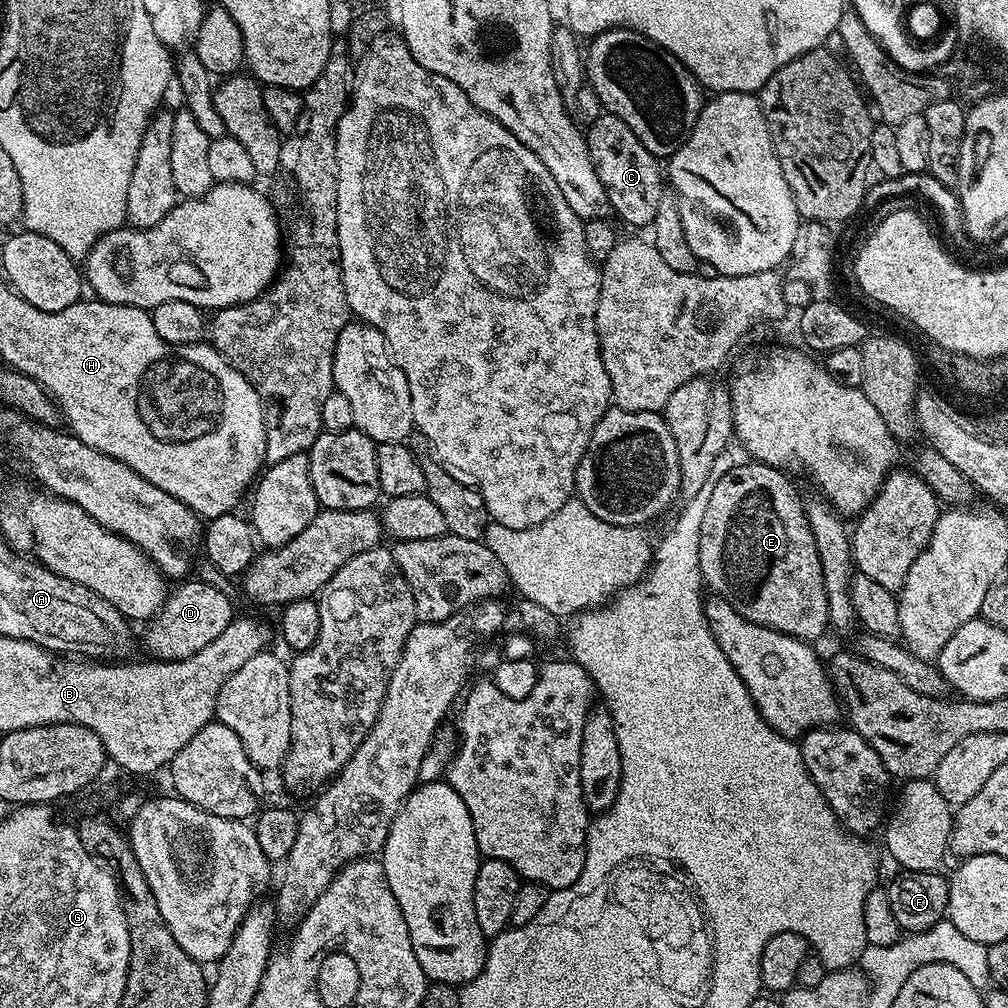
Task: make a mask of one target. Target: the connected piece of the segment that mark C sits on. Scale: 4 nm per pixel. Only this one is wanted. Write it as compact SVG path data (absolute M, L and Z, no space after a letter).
M601 111L600 116L587 125L586 139L590 162L594 162L598 182L602 182L606 190L609 209L613 213L616 211L617 218L625 220L632 230L647 229L654 222L658 202L666 191L661 161L650 150L646 150L642 142L638 142L638 134L634 134L634 130L630 130L622 118L606 111Z

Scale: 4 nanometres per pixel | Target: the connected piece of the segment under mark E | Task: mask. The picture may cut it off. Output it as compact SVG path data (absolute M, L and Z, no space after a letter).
M749 462L736 464L734 470L719 480L702 517L702 534L698 542L700 574L703 583L707 587L709 584L715 595L726 598L742 618L799 640L816 642L830 628L826 586L822 582L818 546L814 546L805 501L800 501L799 494L784 476L787 475L779 468Z

